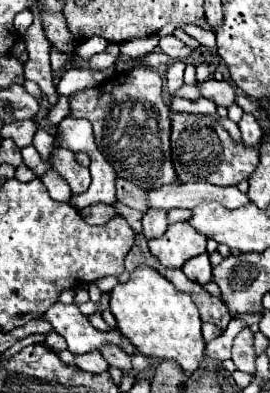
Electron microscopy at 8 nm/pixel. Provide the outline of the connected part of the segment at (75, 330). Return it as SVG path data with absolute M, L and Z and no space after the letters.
M55 303L55 307L49 307L41 319L51 323L53 331L57 331L69 345L69 351L75 355L83 355L89 351L99 349L103 343L115 343L121 345L121 333L109 331L101 333L91 323L89 317L85 317L77 305L63 305Z

